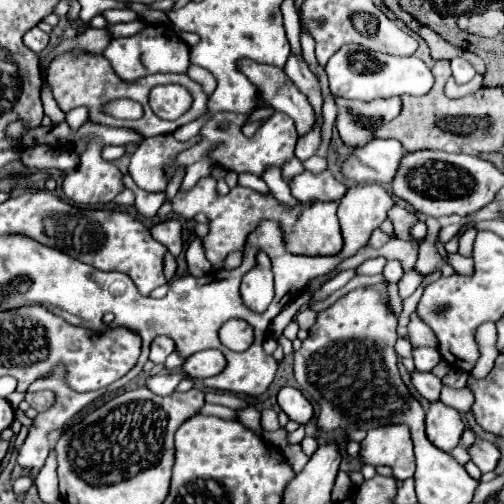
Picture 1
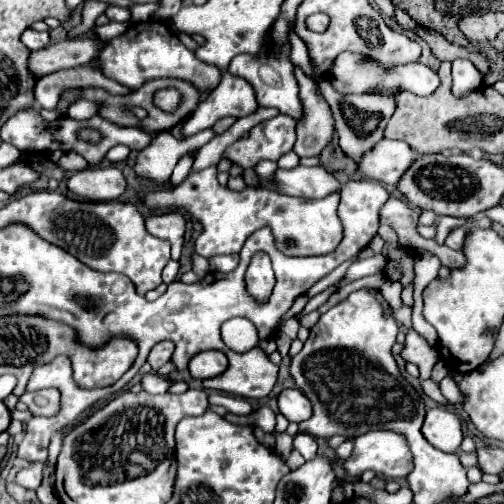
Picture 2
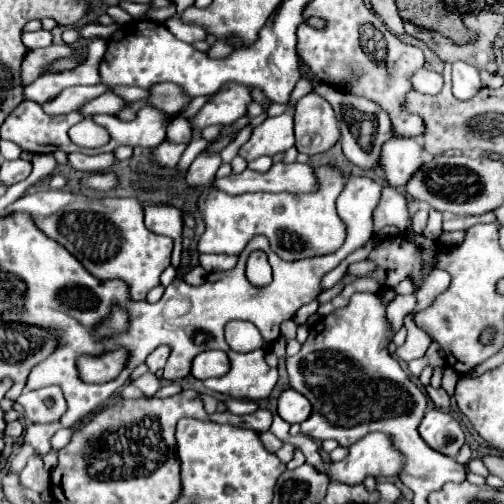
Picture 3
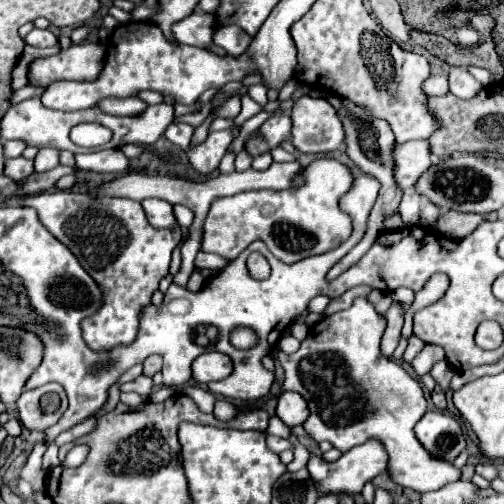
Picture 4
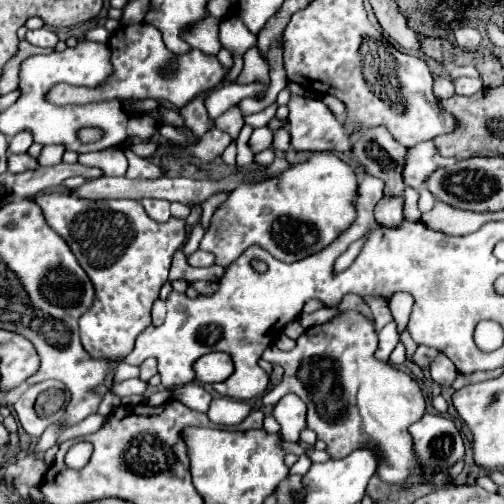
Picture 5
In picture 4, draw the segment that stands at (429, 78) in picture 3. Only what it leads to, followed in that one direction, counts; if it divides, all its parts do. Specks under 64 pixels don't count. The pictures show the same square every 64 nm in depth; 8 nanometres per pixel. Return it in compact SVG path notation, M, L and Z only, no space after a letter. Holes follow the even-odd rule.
M430 76L428 84L424 84L424 92L428 92L428 96L444 96L450 92L448 88L448 78L446 76Z

